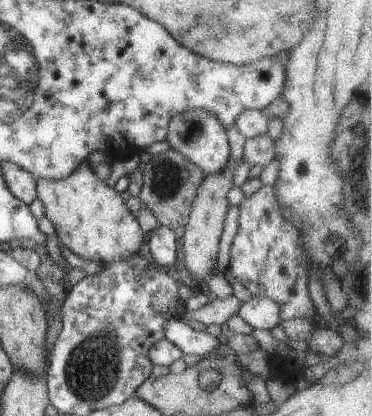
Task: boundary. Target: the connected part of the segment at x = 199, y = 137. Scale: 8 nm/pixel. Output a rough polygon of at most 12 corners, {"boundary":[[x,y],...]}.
{"boundary":[[206,110],[168,122],[170,146],[204,174],[226,170],[226,126]]}

